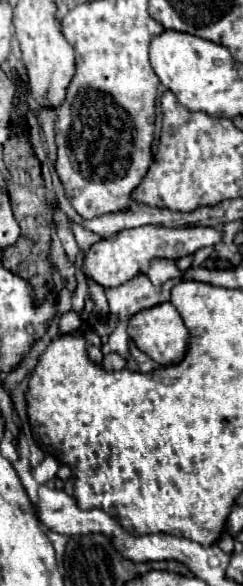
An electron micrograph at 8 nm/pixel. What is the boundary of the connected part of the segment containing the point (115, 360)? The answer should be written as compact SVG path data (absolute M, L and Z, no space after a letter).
M110 353L103 358L101 365L107 371L121 370L126 367L126 361L117 353Z

